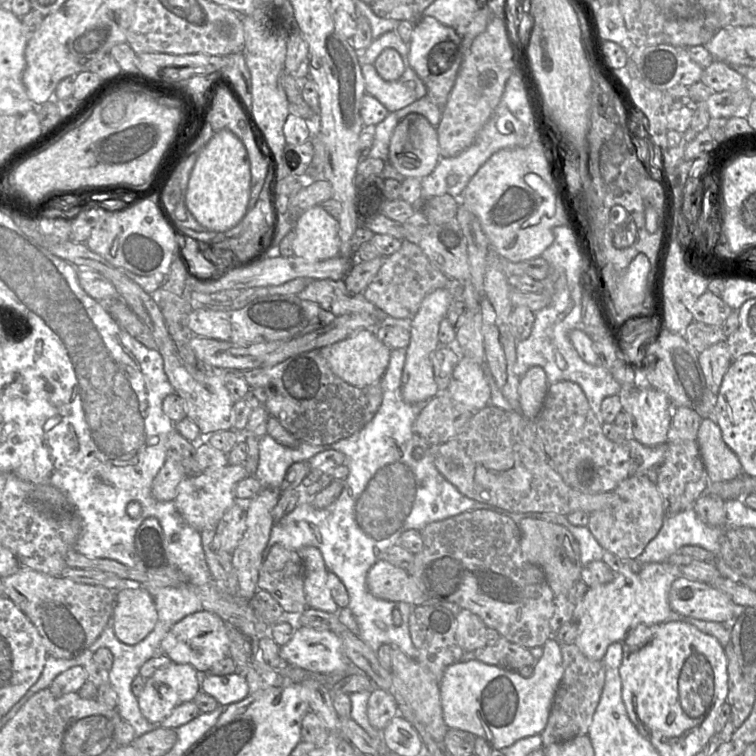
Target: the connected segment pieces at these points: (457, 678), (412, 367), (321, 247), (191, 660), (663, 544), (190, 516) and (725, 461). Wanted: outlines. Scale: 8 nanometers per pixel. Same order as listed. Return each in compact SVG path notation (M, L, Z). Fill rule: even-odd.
M549 638L542 648L543 654L533 665L533 674L529 678L522 677L515 670L475 659L448 666L439 682L447 727L470 732L496 750L502 750L521 738L540 735L546 727L555 691L564 673L560 644Z
M437 289L427 295L419 311L409 322L410 342L406 350L406 359L401 377L401 393L406 403L423 404L439 395L439 389L434 379L432 355L439 348L438 332L441 321L446 318L450 305L455 301L447 289Z
M318 204L303 211L293 228L293 255L309 261L320 261L338 255L339 224L336 218Z
M205 610L191 613L176 622L160 644L161 653L177 664L187 664L201 675L218 661L229 657L225 622L217 615Z
M693 508L682 509L675 516L666 516L658 534L649 542L643 552L634 559L640 565L664 562L683 546L698 546L719 556L720 536L723 530L720 527L710 526L704 523Z
M227 464L205 470L198 476L185 476L177 487L177 494L173 501L185 522L202 532L206 528L215 527L223 514L235 504L234 487L247 476L249 475L243 464Z
M713 418L702 420L696 440L711 483L732 480L743 473L739 458L724 442Z

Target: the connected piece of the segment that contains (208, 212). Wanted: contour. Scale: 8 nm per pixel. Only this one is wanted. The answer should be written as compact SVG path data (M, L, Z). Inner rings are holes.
M228 130L215 132L199 154L186 190L186 205L206 230L224 232L235 227L248 210L250 161L241 140Z

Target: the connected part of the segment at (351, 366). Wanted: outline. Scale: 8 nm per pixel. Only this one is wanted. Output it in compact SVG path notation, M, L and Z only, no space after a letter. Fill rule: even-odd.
M361 330L347 339L320 349L332 372L354 387L365 387L380 381L389 364L391 349L384 345L373 330Z

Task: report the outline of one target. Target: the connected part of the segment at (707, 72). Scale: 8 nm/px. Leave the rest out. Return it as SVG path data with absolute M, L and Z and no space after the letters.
M715 60L703 69L700 81L716 92L739 91L748 86L748 81L744 76L729 64L719 60Z

